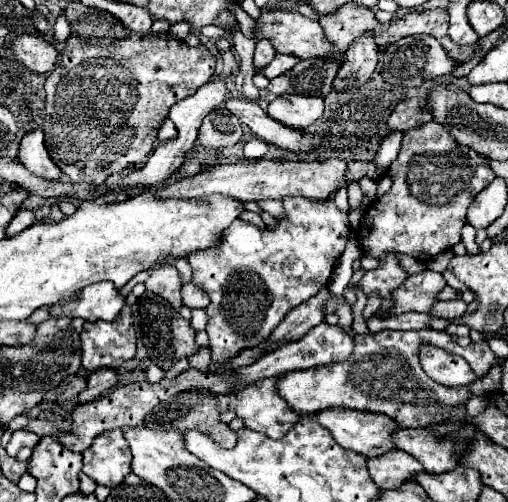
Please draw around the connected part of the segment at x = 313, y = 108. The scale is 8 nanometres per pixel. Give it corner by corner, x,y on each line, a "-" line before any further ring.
284,94
268,104
268,116
294,130
308,128
322,116
322,112
324,112
324,100
318,96

